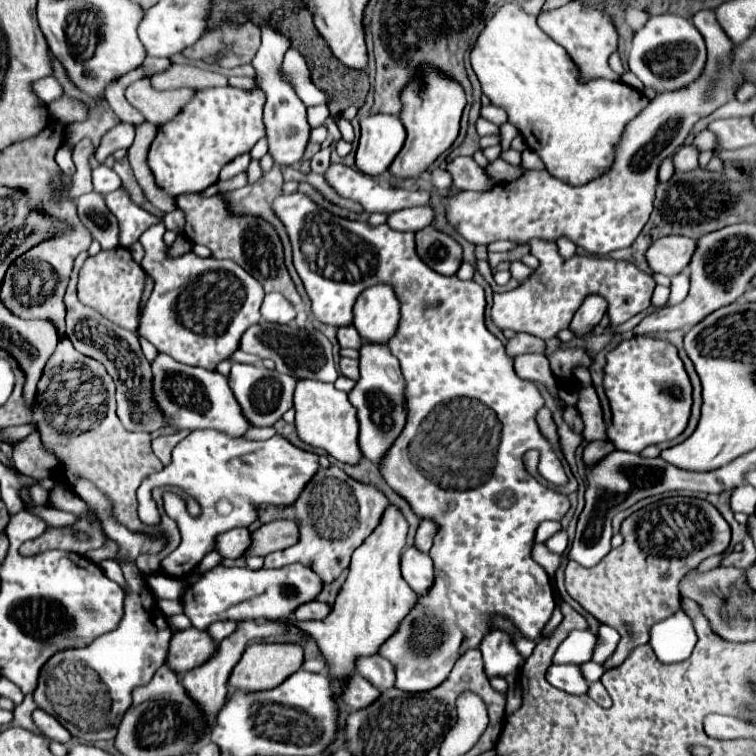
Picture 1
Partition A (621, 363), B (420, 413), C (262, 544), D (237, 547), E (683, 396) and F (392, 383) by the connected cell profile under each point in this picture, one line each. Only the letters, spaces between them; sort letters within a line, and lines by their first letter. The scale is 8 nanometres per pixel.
A E
B
C
D
F

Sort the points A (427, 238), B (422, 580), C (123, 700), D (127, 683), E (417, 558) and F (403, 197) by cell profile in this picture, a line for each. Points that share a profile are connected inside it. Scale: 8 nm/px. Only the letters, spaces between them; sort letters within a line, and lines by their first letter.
A
B E
C D
F

